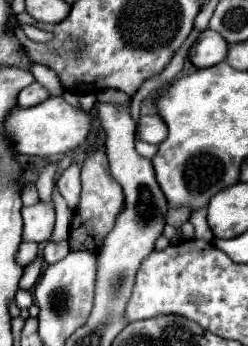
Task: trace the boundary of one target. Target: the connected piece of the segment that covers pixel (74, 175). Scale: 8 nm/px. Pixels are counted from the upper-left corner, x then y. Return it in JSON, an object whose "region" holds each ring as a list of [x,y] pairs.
{"region":[[[70,164],[62,176],[56,182],[58,192],[64,196],[64,200],[68,202],[68,208],[74,210],[78,206],[78,198],[80,198],[80,166],[78,164]]]}

